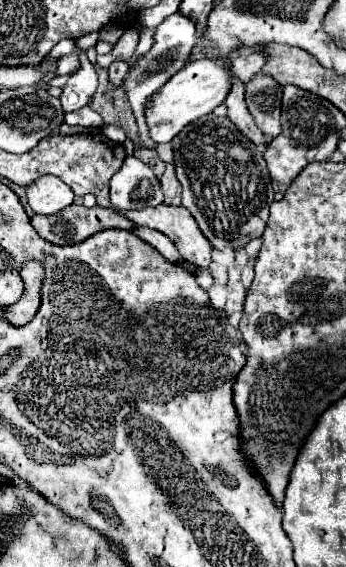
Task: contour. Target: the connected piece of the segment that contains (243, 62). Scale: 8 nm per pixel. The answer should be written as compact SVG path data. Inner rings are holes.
M249 55L245 57L231 57L229 59L231 69L235 73L235 77L239 77L243 83L247 83L253 75L257 75L265 63L265 59L261 55Z

